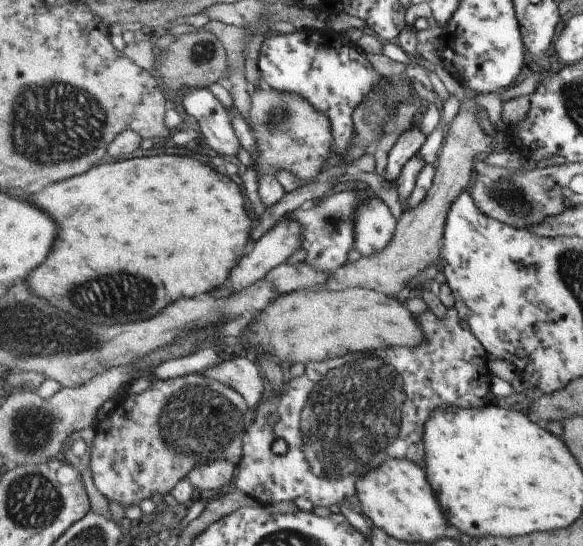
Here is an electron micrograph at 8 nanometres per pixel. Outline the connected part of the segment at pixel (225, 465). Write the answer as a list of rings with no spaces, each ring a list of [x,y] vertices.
[[[215,461],[195,469],[190,476],[190,481],[201,492],[219,490],[235,480],[235,472],[237,472],[235,467],[236,465],[231,461]]]

